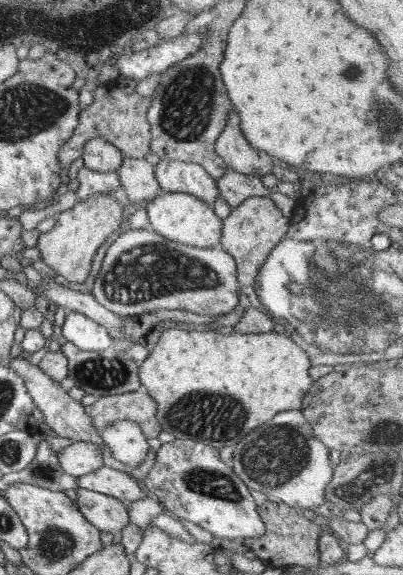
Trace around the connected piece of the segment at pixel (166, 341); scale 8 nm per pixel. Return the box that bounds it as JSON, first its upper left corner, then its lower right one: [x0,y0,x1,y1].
[139,326,313,449]

